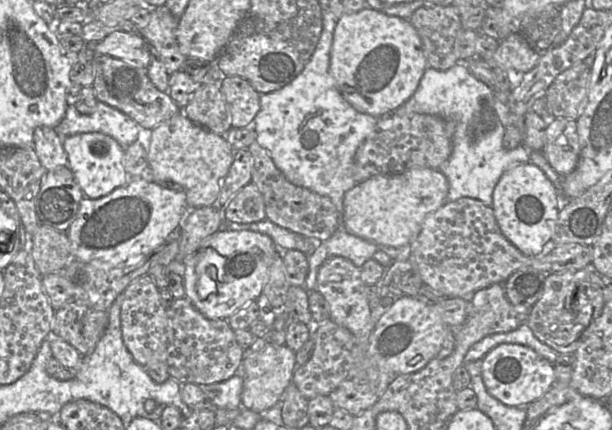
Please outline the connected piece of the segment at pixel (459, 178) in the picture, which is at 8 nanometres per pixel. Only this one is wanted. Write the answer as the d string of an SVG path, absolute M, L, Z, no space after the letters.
M457 63L444 71L428 67L414 94L402 105L411 113L435 115L453 122L451 153L438 169L448 181L448 201L470 197L492 207L494 188L504 172L510 166L530 159L530 150L523 143L513 149L504 148L503 137L507 126L503 126L498 118L488 131L475 130L475 120L480 112L494 108L494 103L493 90L475 78L467 66Z

